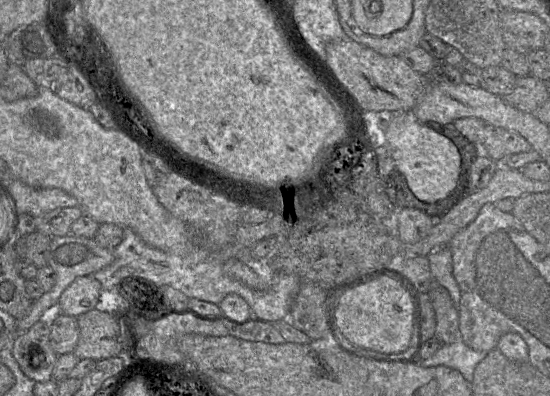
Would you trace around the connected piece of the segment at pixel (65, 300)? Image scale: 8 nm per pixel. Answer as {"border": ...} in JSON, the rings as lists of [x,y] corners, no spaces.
{"border":[[[92,275],[78,277],[62,292],[54,311],[78,318],[95,309],[101,290],[100,282]]]}

